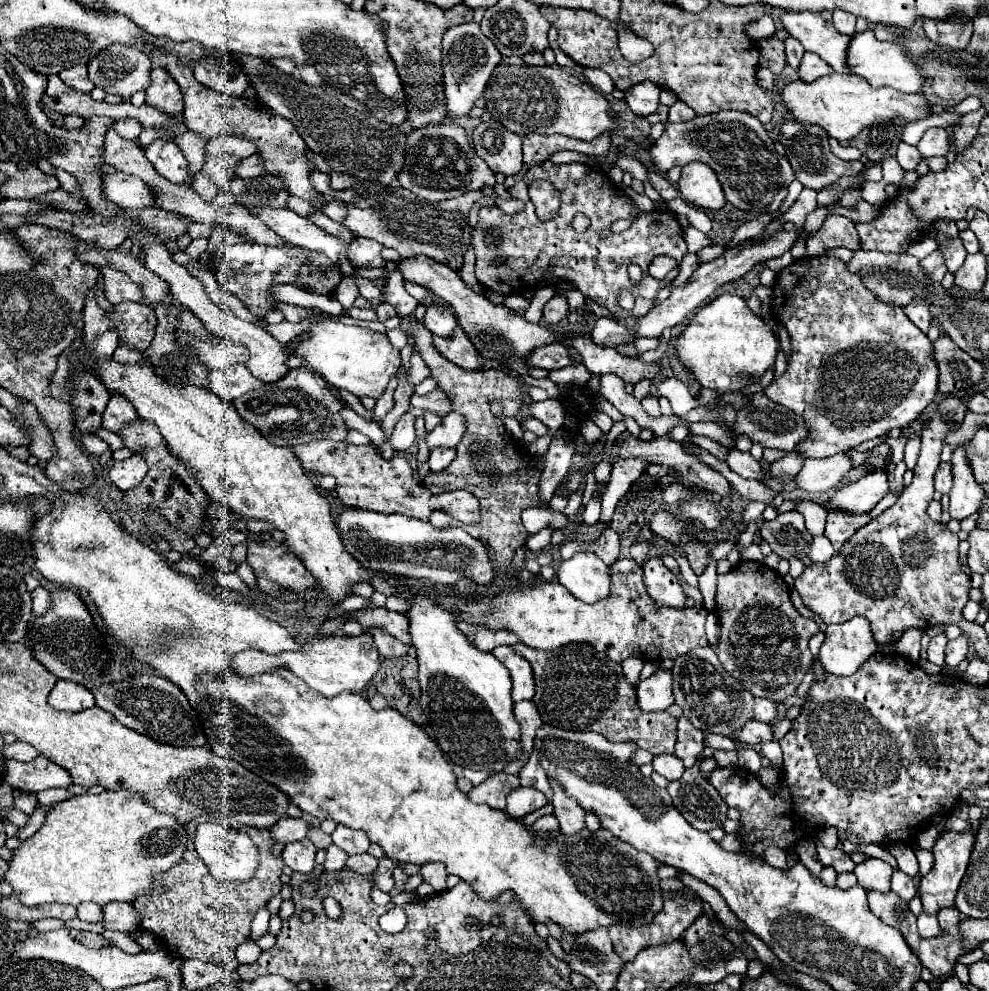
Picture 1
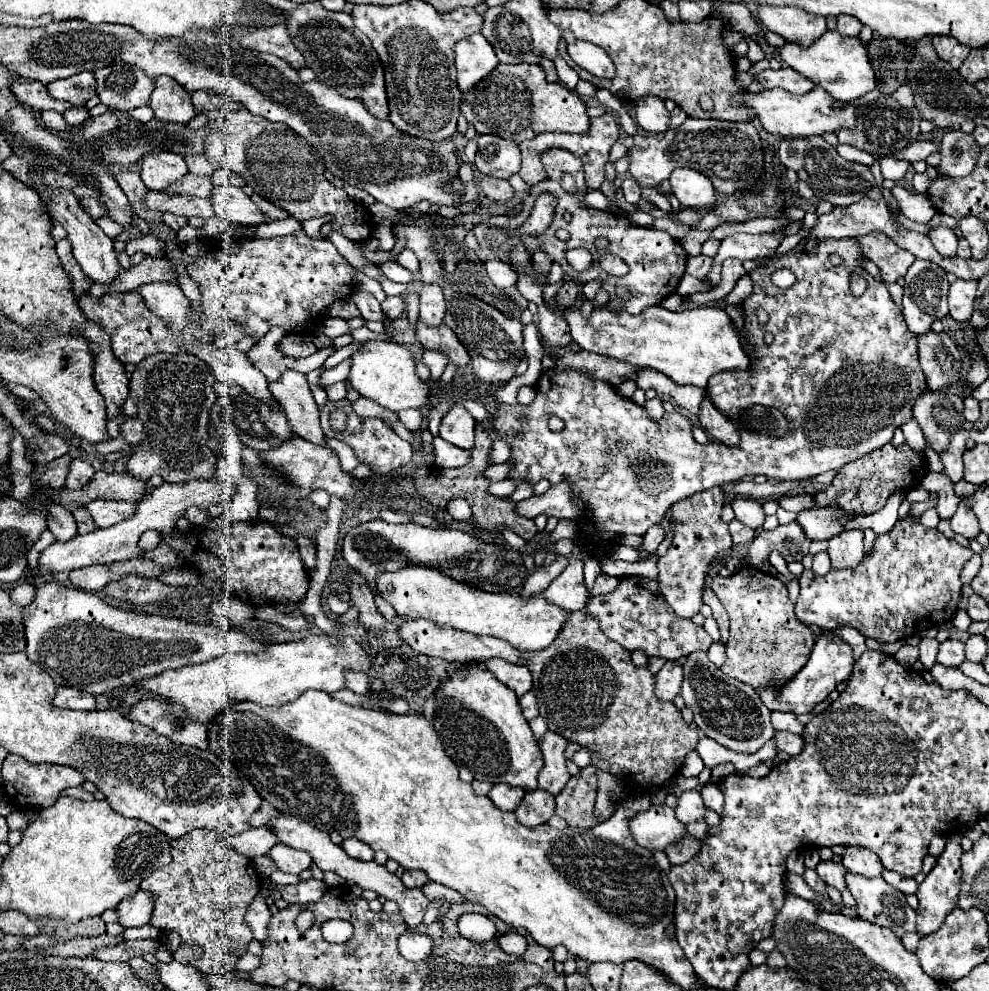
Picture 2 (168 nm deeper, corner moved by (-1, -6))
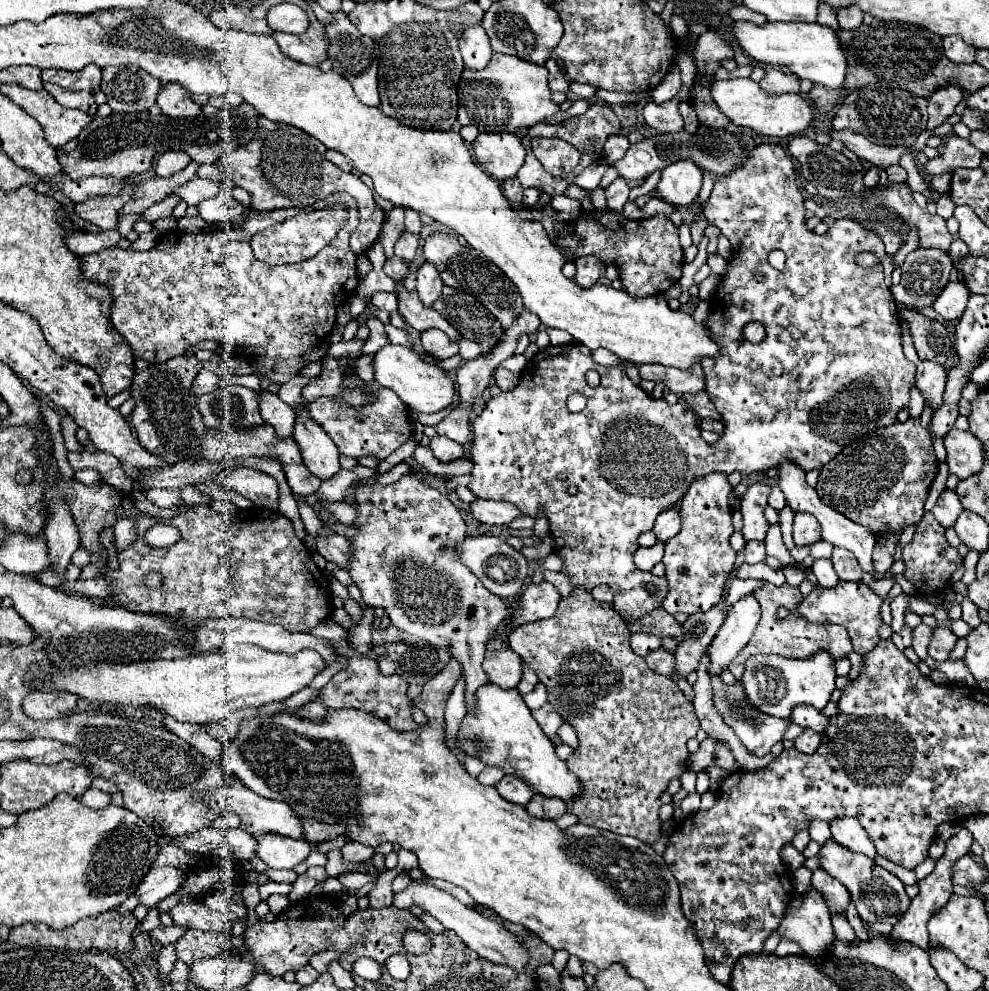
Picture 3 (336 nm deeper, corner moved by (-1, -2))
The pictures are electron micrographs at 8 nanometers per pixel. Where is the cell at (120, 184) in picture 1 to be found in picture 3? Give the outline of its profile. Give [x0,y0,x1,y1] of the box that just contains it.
[198,193,250,223]

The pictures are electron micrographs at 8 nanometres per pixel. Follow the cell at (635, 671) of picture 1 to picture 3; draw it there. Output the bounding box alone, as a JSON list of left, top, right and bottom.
[630,635,662,657]

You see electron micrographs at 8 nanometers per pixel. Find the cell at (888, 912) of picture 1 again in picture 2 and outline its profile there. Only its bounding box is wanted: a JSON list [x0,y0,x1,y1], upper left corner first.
[846,871,916,937]

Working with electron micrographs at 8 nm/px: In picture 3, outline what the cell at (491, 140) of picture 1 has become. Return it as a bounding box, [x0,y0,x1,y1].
[472,133,524,181]

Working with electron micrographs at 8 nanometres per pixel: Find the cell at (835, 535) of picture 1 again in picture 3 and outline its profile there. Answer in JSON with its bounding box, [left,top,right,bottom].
[832,547,862,581]

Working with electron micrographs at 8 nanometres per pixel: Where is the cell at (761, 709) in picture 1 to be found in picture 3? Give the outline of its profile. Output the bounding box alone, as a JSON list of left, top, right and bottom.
[788,705,828,733]

